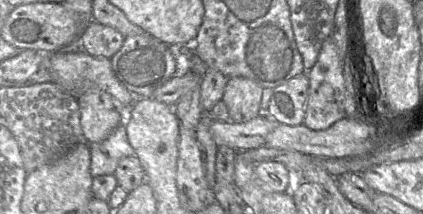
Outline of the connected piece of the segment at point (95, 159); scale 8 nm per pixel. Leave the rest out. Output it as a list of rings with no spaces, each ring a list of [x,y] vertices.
[[[120,124],[105,140],[89,144],[92,177],[114,175],[122,158],[136,156],[130,145],[125,124]]]

